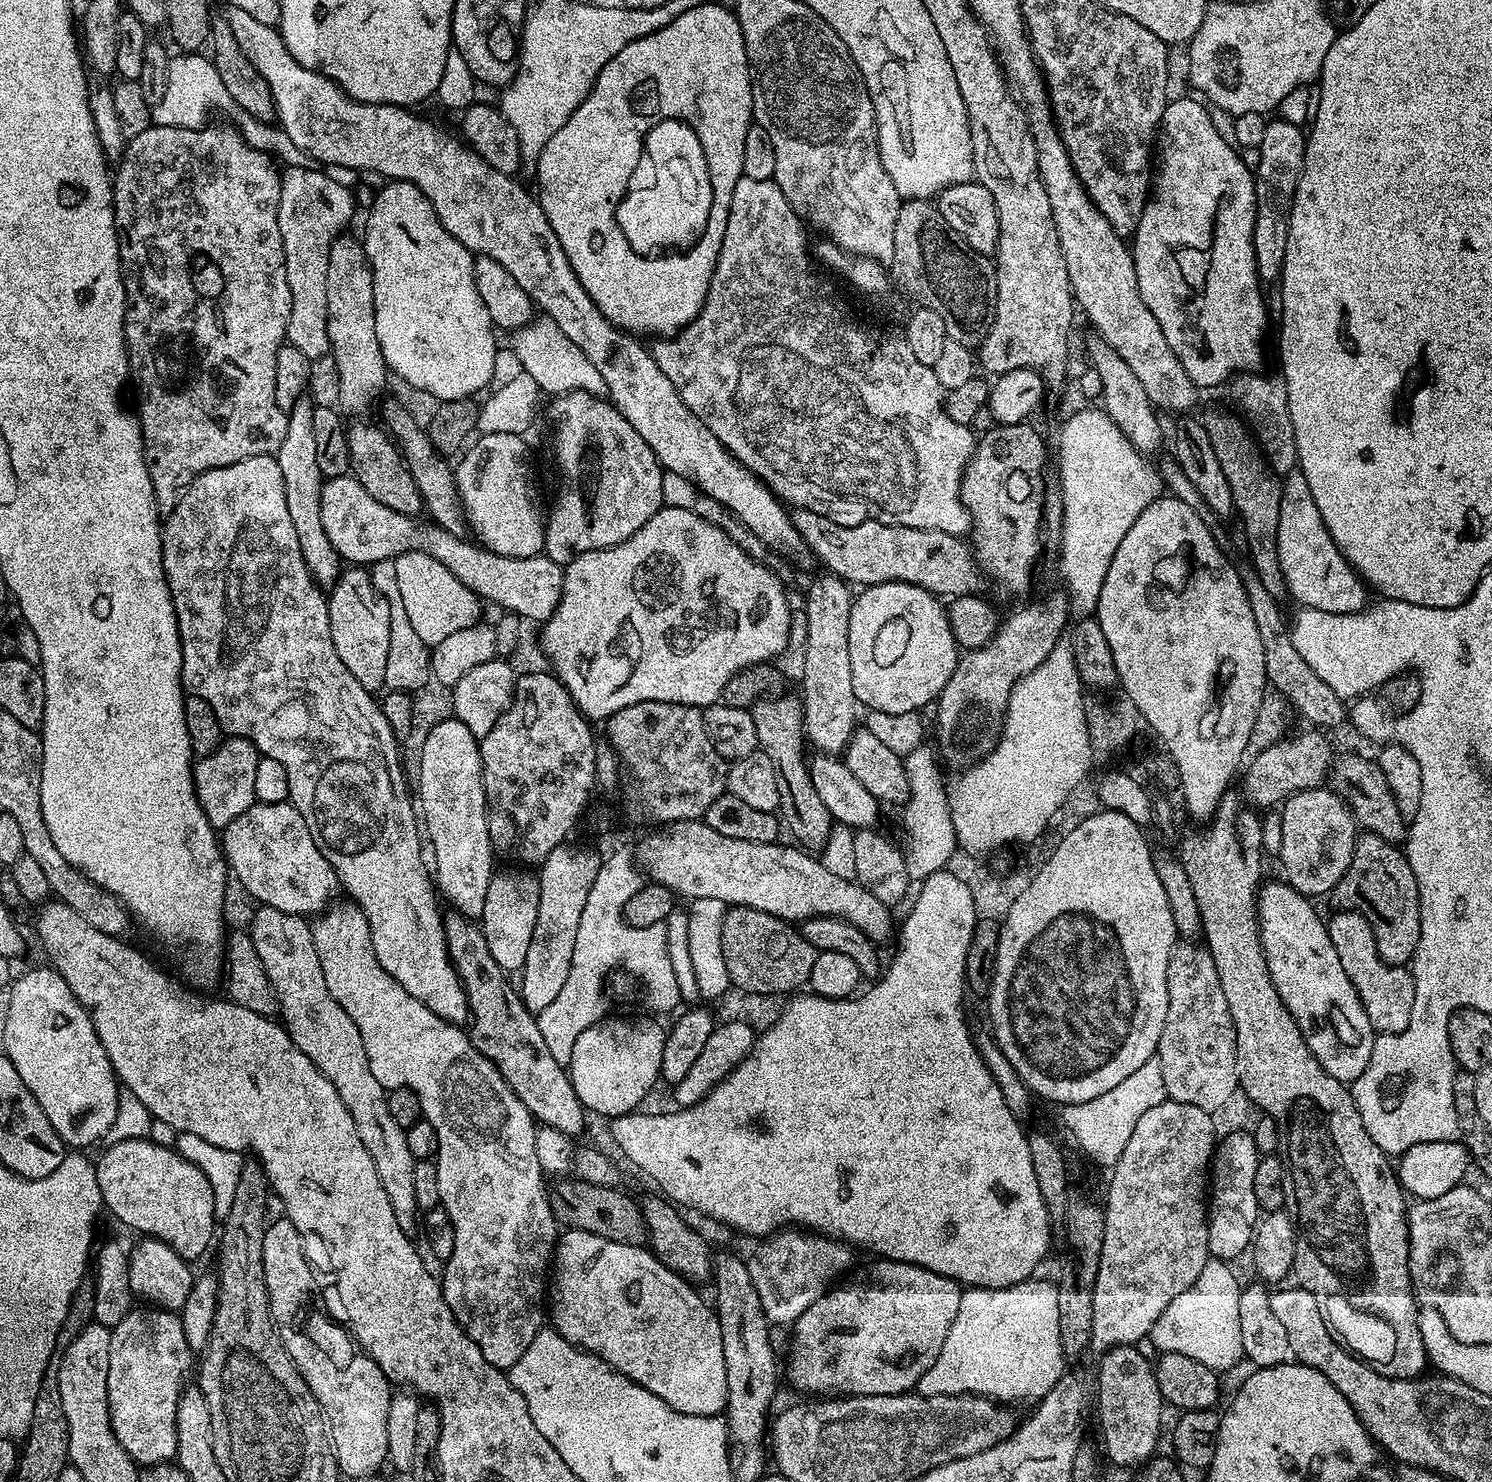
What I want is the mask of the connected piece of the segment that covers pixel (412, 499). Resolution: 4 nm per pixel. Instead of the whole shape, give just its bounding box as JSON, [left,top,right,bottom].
[348,424,425,517]

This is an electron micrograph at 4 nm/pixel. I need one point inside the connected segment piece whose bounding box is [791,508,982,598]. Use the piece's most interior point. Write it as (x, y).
(871, 553)

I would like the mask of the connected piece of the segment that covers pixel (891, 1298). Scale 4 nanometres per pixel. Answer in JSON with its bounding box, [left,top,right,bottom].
[788,1258,962,1397]

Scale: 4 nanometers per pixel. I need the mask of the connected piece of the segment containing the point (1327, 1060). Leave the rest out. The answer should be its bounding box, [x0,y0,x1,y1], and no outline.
[1256,882,1377,1085]

